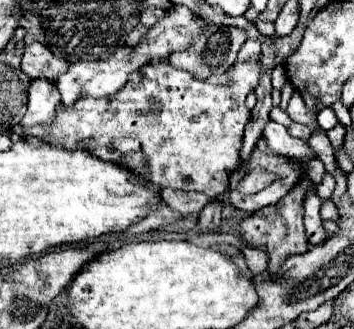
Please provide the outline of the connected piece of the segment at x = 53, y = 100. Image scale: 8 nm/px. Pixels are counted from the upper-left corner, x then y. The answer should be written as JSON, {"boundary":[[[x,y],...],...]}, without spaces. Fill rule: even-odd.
{"boundary":[[[34,79],[28,89],[28,111],[22,117],[22,127],[34,125],[50,125],[56,117],[56,107],[60,105],[60,93],[56,85],[48,83],[46,79]]]}

